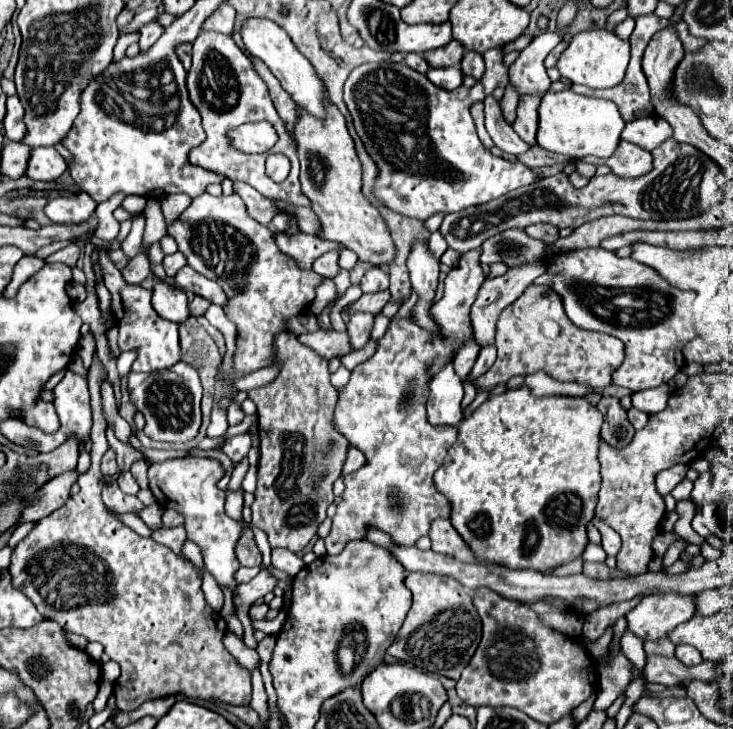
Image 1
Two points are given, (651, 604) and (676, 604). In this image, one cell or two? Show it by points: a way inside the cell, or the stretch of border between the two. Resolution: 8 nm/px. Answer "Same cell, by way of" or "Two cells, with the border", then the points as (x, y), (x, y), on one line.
Same cell, by way of (662, 601)

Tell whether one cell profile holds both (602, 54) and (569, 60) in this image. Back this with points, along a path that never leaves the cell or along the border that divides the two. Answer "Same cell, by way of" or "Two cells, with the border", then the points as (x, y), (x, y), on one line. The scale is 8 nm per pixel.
Same cell, by way of (586, 58)

